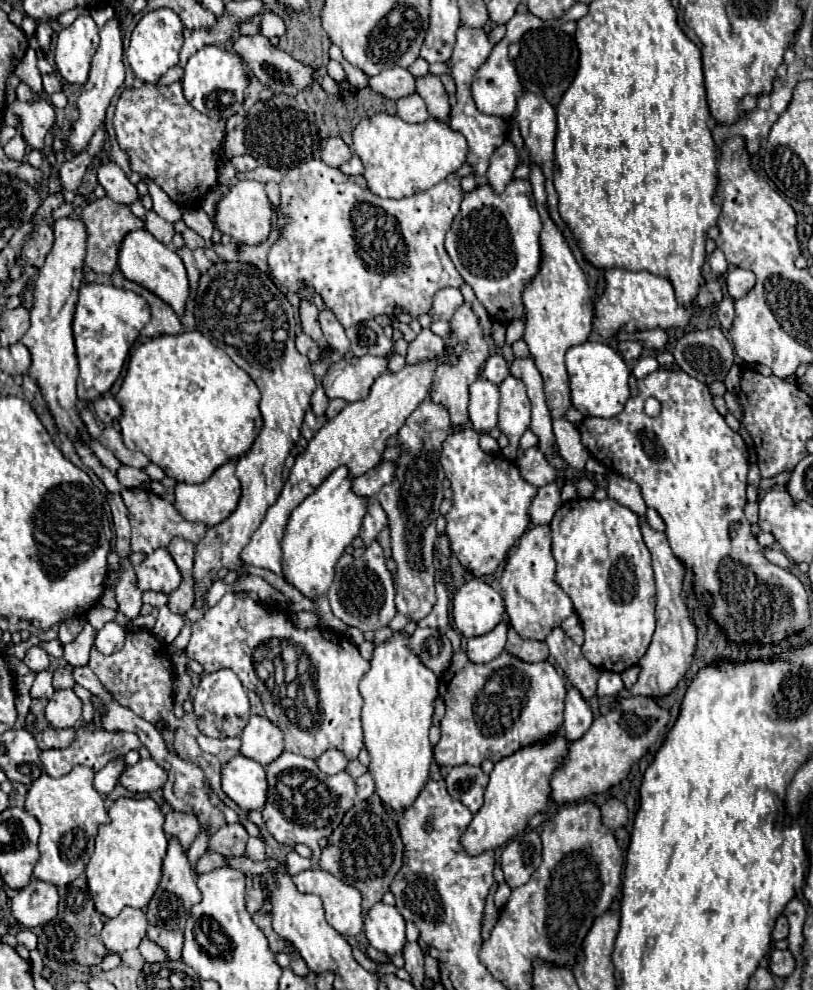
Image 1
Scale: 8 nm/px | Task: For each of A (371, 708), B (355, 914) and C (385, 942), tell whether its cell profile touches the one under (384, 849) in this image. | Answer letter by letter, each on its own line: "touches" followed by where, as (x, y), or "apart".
A: touches (385, 803)
B: touches (345, 882)
C: touches (372, 905)

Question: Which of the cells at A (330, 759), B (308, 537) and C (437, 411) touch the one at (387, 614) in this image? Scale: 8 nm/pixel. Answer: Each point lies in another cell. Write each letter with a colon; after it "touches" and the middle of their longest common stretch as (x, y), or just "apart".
A: apart
B: touches (332, 582)
C: touches (395, 594)

